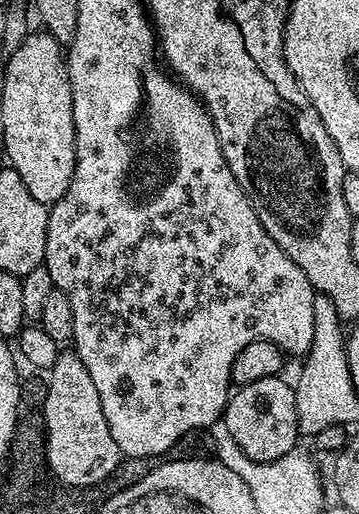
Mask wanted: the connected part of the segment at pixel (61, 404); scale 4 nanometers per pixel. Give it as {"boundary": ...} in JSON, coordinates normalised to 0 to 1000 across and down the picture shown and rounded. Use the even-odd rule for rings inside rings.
{"boundary":[[[164,685],[156,706],[134,722],[139,743],[128,749],[128,774],[111,802],[128,827],[128,897],[139,918],[170,942],[209,947],[281,944],[298,928],[326,920],[343,895],[340,879],[301,839],[279,768],[245,730],[245,714],[223,706],[214,687]]]}

